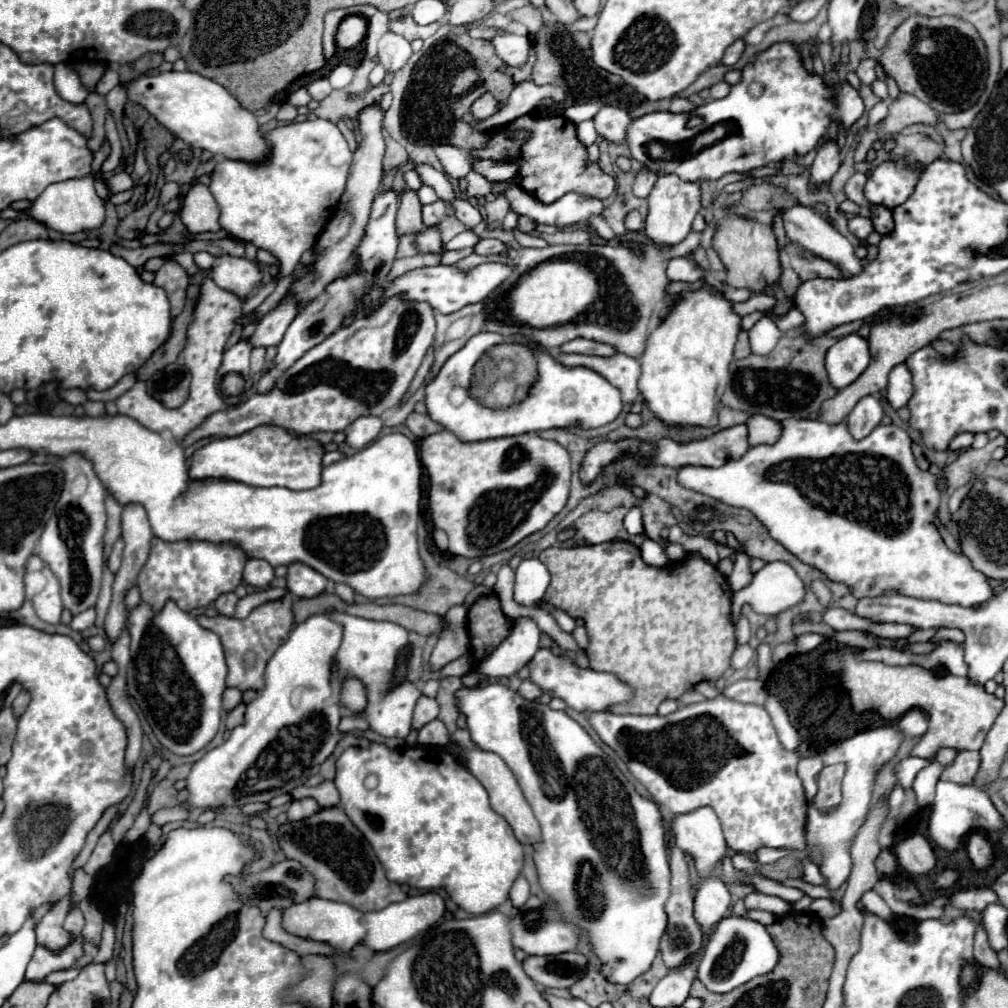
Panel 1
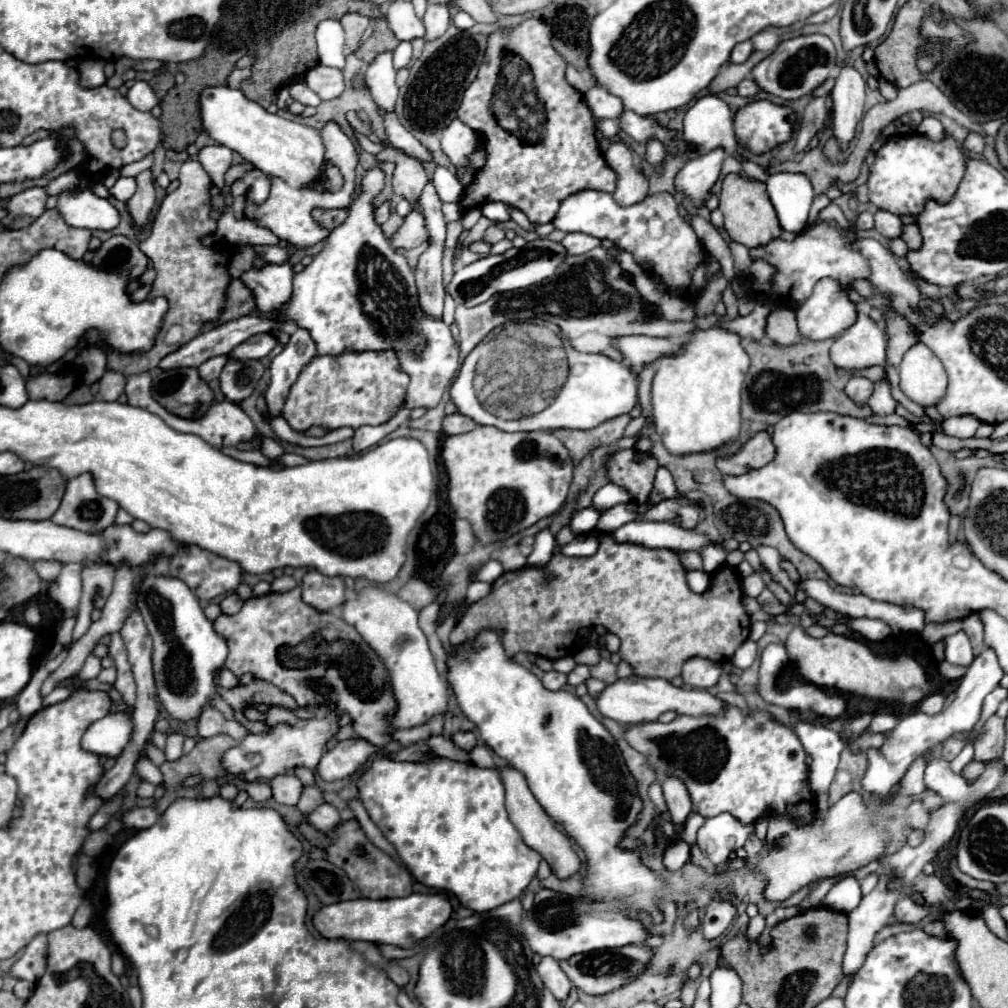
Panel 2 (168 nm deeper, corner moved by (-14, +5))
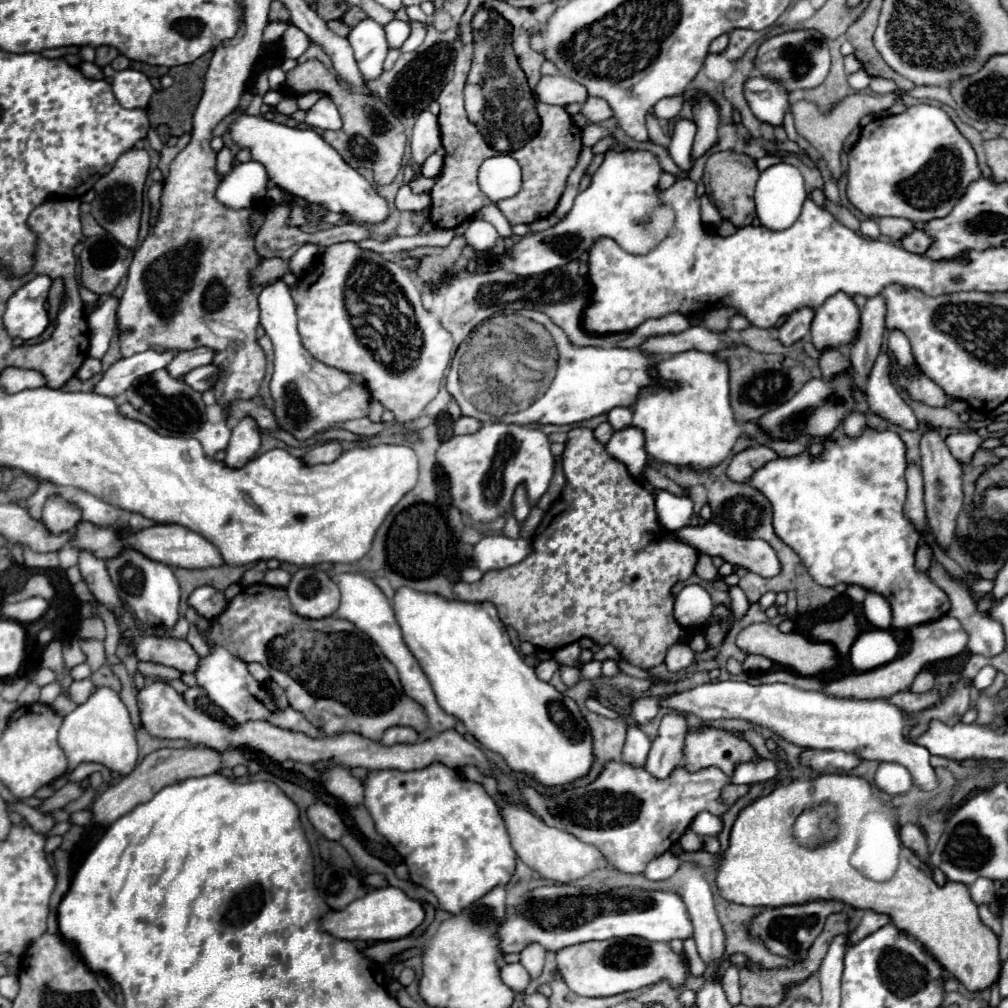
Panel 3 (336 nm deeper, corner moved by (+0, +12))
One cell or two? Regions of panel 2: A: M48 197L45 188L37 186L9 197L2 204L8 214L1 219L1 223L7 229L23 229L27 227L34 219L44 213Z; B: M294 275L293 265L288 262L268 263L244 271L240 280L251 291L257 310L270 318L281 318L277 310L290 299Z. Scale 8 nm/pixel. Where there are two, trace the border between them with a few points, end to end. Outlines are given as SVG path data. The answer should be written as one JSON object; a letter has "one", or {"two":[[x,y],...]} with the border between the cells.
{"A":"one","B":"one"}

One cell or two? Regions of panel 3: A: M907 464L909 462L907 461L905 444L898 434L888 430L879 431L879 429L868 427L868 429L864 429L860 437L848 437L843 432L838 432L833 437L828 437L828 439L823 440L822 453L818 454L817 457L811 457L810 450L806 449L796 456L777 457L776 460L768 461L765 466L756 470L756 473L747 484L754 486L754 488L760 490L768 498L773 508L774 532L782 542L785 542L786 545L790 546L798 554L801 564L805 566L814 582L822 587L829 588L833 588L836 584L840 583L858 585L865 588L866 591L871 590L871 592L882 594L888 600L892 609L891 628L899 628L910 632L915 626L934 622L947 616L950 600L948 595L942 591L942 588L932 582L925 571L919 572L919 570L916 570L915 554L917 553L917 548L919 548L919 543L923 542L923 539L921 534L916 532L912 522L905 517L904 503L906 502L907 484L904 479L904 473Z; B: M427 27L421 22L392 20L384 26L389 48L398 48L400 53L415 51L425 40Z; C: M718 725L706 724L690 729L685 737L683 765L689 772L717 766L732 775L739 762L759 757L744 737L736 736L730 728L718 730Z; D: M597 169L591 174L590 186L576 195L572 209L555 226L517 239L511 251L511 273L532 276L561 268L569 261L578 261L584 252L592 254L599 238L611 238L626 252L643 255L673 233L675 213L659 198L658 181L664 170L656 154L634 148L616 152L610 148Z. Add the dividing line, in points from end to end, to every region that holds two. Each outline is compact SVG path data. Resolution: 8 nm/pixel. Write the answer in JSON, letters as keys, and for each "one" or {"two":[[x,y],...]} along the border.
{"A":"one","B":{"two":[[411,22],[409,36],[399,48]]},"C":"one","D":"one"}

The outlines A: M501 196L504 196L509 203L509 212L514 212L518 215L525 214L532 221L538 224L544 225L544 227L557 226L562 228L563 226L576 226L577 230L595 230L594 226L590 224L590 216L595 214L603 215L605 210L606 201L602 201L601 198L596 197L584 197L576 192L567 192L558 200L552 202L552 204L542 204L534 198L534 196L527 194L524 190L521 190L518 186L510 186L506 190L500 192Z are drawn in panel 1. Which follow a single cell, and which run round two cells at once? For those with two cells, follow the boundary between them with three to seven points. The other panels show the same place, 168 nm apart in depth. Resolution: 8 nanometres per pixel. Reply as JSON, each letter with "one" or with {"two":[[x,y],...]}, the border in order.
{"A":"one"}

